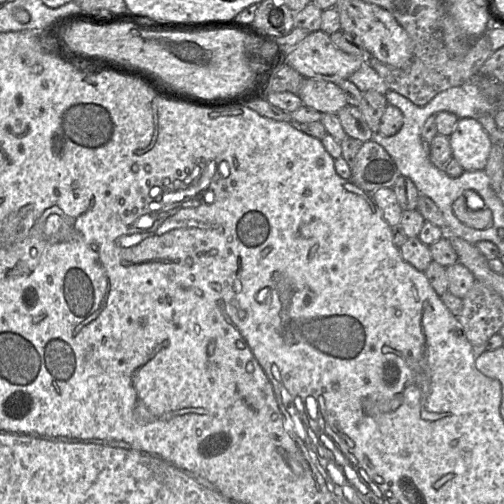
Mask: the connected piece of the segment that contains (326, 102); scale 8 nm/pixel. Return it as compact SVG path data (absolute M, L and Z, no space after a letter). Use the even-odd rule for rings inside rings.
M305 78L298 96L303 105L321 113L337 114L348 104L343 91L337 84L322 79Z

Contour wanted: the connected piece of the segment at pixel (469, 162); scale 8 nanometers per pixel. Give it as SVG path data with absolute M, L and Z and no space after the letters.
M474 118L459 119L449 136L452 158L464 171L484 170L492 148L492 140Z

